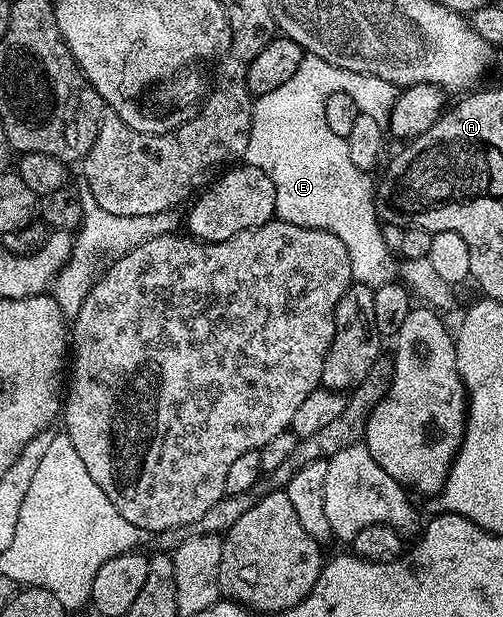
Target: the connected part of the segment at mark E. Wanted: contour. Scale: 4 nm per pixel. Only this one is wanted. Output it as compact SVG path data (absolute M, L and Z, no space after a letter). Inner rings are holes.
M306 54L295 71L295 77L291 77L287 85L279 85L279 89L258 96L254 100L251 133L248 134L247 149L243 159L248 166L261 169L275 185L276 218L291 225L323 229L339 237L339 241L347 245L354 280L376 289L398 278L397 263L393 260L394 252L389 252L389 247L385 244L385 235L381 232L383 224L377 218L374 180L369 180L370 176L353 164L345 139L332 132L327 125L326 103L331 93L347 93L347 97L355 101L360 114L388 121L391 109L395 109L399 88L391 81L383 81L383 77L355 73L351 69L339 69L319 57Z

